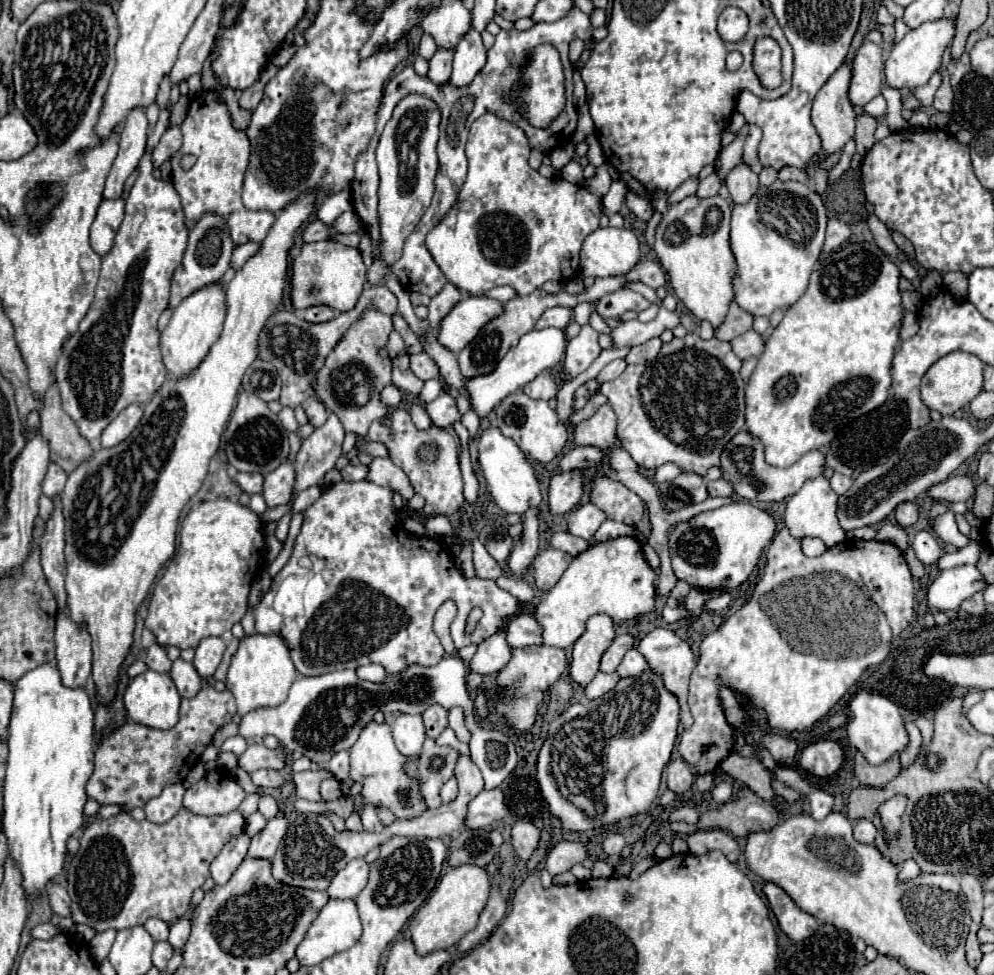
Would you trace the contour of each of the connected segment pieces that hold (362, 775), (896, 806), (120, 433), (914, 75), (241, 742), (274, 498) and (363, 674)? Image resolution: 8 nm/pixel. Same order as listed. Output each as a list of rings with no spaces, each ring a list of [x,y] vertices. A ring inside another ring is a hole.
[[[371,722],[365,726],[363,734],[351,748],[351,780],[361,782],[361,806],[373,806],[373,808],[389,808],[399,820],[411,820],[421,816],[427,810],[425,800],[419,794],[419,780],[411,778],[405,772],[405,766],[409,762],[419,760],[419,756],[403,756],[393,742],[391,728],[383,722]]]
[[[895,796],[895,798],[887,800],[887,802],[879,808],[883,826],[885,826],[885,830],[889,832],[889,836],[895,836],[897,830],[901,828],[901,816],[903,816],[905,804],[907,804],[907,798],[903,798],[903,796]]]
[[[127,406],[127,410],[123,410],[107,426],[107,430],[103,430],[103,434],[101,434],[101,446],[103,448],[111,448],[111,446],[121,444],[135,430],[135,426],[139,424],[141,416],[143,416],[143,410],[139,406]]]
[[[943,16],[941,20],[923,22],[921,26],[909,30],[901,42],[895,44],[887,62],[885,62],[885,82],[899,90],[911,90],[929,82],[933,72],[939,70],[945,48],[951,44],[955,36],[955,20],[957,16]]]
[[[243,736],[227,738],[227,740],[223,742],[223,746],[221,746],[221,750],[231,750],[231,752],[233,752],[233,754],[237,754],[237,756],[241,756],[241,754],[245,752],[245,748],[247,748],[247,742],[245,742],[245,738],[243,738]]]
[[[287,458],[283,460],[283,466],[273,470],[265,476],[263,484],[263,498],[269,508],[277,508],[283,504],[289,504],[293,498],[293,484],[295,484],[295,468],[293,462]]]
[[[367,664],[367,666],[357,668],[357,674],[359,674],[359,678],[369,680],[369,682],[383,682],[387,676],[387,670],[379,664]]]

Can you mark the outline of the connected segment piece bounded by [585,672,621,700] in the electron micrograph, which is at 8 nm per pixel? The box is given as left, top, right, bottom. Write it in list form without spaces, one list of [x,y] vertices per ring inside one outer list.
[[[599,672],[599,674],[593,678],[593,682],[585,688],[585,694],[587,694],[587,698],[591,698],[591,700],[593,700],[593,698],[601,698],[601,696],[607,694],[609,690],[613,690],[619,680],[621,680],[621,678],[619,678],[617,672],[611,672],[611,674]]]

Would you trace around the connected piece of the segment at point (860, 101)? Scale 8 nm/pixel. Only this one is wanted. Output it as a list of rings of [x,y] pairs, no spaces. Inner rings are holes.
[[[865,42],[853,60],[849,100],[855,106],[865,106],[869,100],[881,94],[881,84],[883,84],[883,50],[873,42]]]

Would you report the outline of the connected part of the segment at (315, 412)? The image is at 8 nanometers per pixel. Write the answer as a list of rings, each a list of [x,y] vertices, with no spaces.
[[[317,396],[303,402],[303,410],[305,410],[305,414],[307,414],[307,418],[313,426],[321,426],[327,420],[327,410],[325,410],[323,402]]]

